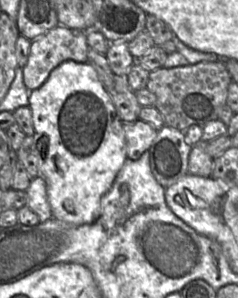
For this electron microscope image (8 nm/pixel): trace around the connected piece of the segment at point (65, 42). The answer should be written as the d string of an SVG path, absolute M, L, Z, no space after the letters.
M58 24L31 41L28 61L22 68L25 86L29 91L39 88L50 73L65 61L86 63L88 50L85 31Z

